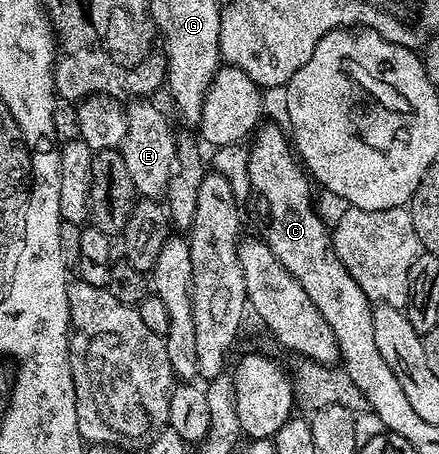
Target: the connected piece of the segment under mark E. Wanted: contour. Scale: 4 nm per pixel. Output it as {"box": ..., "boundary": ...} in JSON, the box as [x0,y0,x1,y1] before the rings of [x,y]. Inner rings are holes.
{"box":[120,99,176,199],"boundary":[[[135,99],[126,108],[128,131],[120,146],[120,153],[125,159],[125,167],[132,176],[135,192],[143,199],[159,199],[164,196],[171,178],[172,167],[176,157],[176,130],[173,131],[168,117],[153,103],[151,99]]]}

